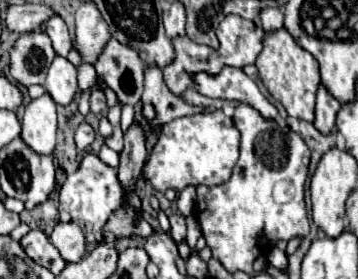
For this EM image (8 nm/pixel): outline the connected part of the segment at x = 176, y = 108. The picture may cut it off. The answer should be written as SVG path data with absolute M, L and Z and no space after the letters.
M157 66L147 68L145 70L145 92L141 98L143 104L151 104L155 110L155 118L149 122L149 126L155 130L157 126L163 126L175 118L181 116L193 116L197 112L203 112L205 108L197 108L187 104L181 96L173 96L165 82L163 82L163 74Z

